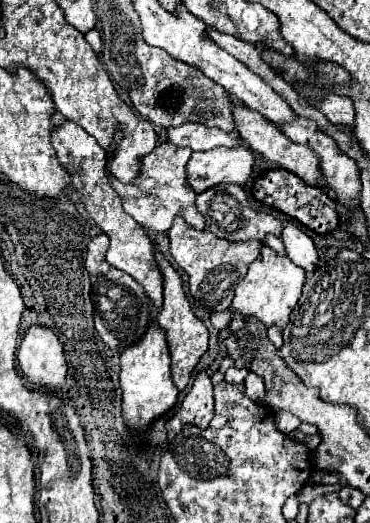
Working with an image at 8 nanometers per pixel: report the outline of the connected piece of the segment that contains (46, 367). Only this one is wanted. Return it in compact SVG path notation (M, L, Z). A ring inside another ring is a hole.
M32 324L20 342L16 358L22 374L36 388L62 388L68 366L62 344L50 328Z

